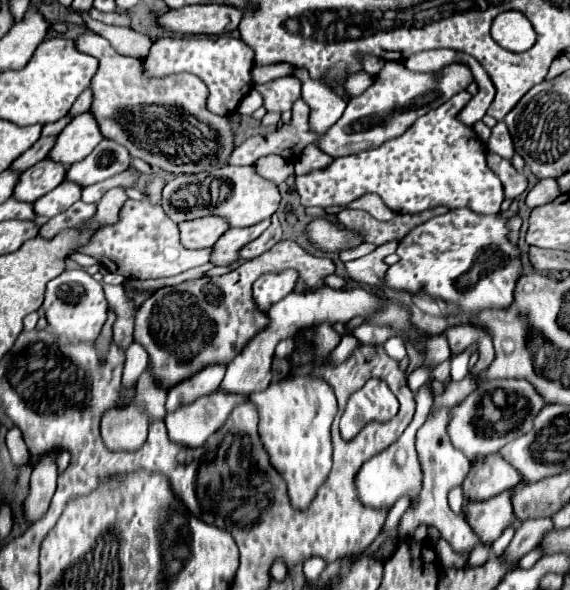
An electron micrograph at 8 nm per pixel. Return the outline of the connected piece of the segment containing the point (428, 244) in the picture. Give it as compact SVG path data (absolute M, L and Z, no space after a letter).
M454 208L444 216L412 228L396 248L400 260L386 272L392 288L422 288L430 296L454 300L466 312L482 308L506 308L512 304L516 280L522 276L522 250L508 238L508 218L478 214L470 208Z

